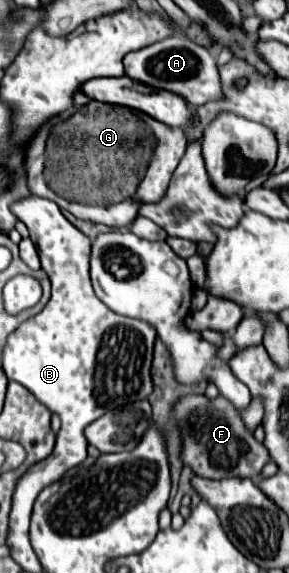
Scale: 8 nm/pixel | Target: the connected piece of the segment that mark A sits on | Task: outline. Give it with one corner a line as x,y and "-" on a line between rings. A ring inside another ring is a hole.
169,36
151,46
135,50
123,58
123,64
125,64
125,74
129,78
135,78
149,86
157,86
161,90
183,94
195,108
205,102
225,98
219,72
217,72
217,64
215,64
215,56
211,54
209,48
185,36

